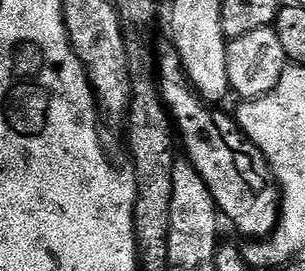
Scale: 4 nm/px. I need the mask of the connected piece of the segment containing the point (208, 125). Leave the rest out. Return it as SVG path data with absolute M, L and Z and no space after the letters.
M164 37L160 48L158 46L155 48L154 54L156 78L160 80L160 96L168 106L168 115L178 132L183 154L188 162L194 165L194 169L198 169L202 181L206 181L206 189L210 189L221 216L227 222L229 219L242 234L249 235L252 239L260 239L259 241L267 240L280 221L280 188L276 186L276 179L272 175L272 168L269 167L266 157L244 136L244 132L240 130L240 126L229 112L227 115L226 112L220 111L224 109L213 109L201 99L189 81L188 74L184 72L180 55L176 52L171 38Z

